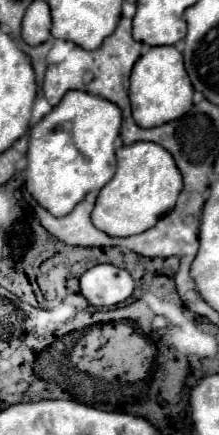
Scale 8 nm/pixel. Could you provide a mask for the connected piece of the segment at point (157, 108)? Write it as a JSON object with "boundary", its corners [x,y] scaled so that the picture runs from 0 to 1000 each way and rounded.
{"boundary":[[[699,106],[680,110],[607,152],[589,225],[607,248],[607,271],[644,294],[708,294],[753,280],[808,276],[872,253],[881,202],[872,184],[836,156],[836,129],[799,106]]]}

